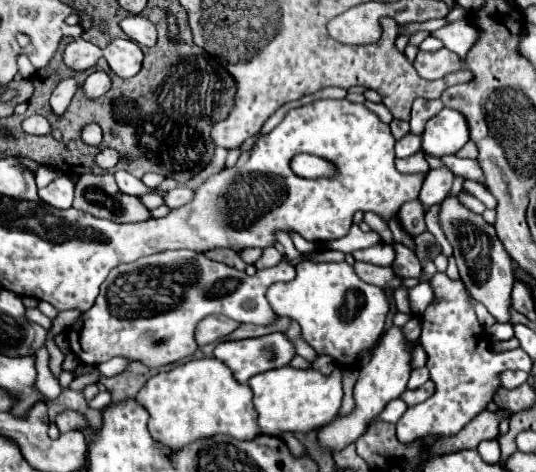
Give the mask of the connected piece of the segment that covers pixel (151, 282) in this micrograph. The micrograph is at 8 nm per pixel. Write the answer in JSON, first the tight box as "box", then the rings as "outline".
{"box":[66,250,294,368],"outline":[[[166,250],[112,268],[100,286],[94,306],[80,316],[82,328],[78,328],[74,336],[68,332],[66,336],[72,352],[86,366],[98,366],[114,356],[140,360],[148,368],[176,364],[198,350],[194,330],[196,324],[210,314],[224,314],[232,320],[256,326],[274,324],[278,314],[266,300],[266,290],[274,282],[294,280],[294,274],[294,268],[286,260],[248,276],[246,272],[226,268],[198,252]]]}

